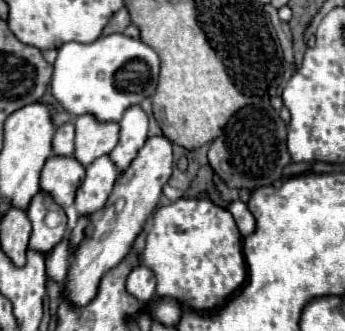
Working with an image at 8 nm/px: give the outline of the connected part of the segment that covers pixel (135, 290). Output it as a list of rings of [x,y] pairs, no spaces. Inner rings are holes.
[[[138,266],[126,280],[126,290],[140,302],[150,302],[156,294],[156,276],[146,266]]]

